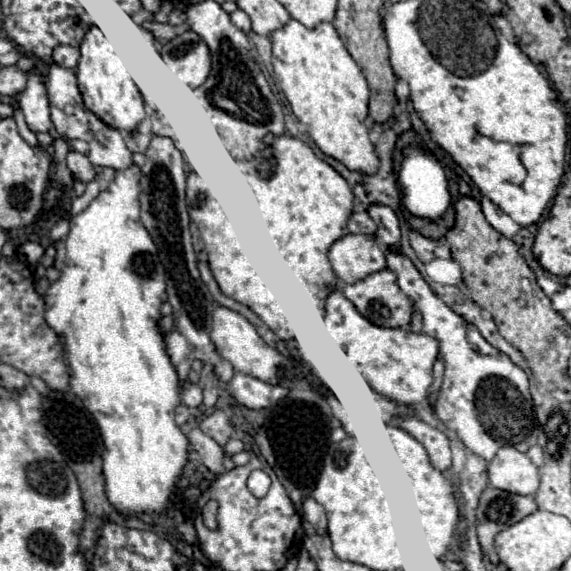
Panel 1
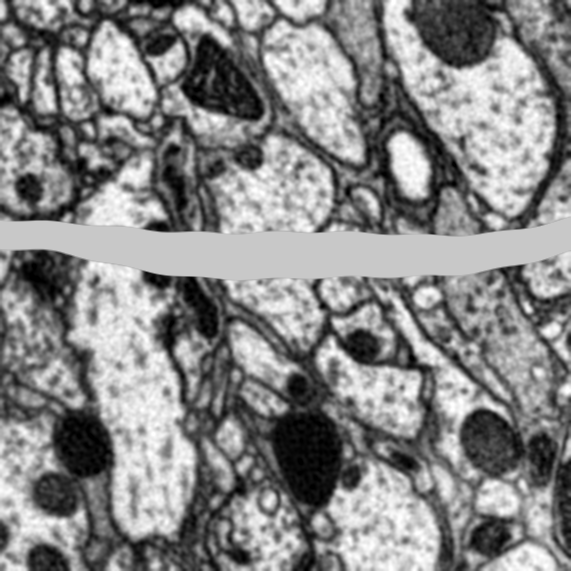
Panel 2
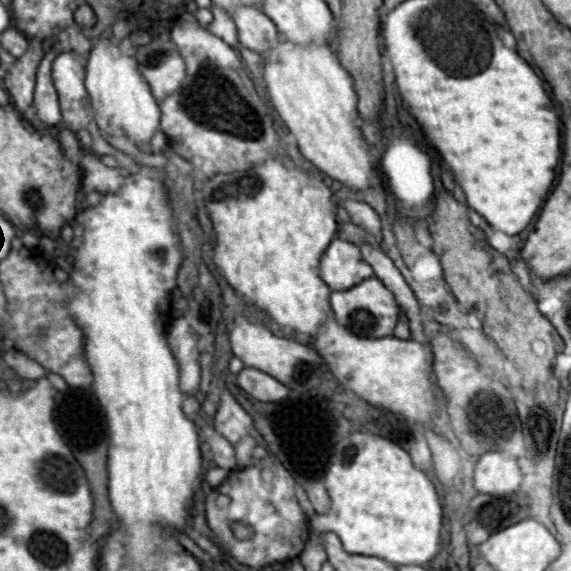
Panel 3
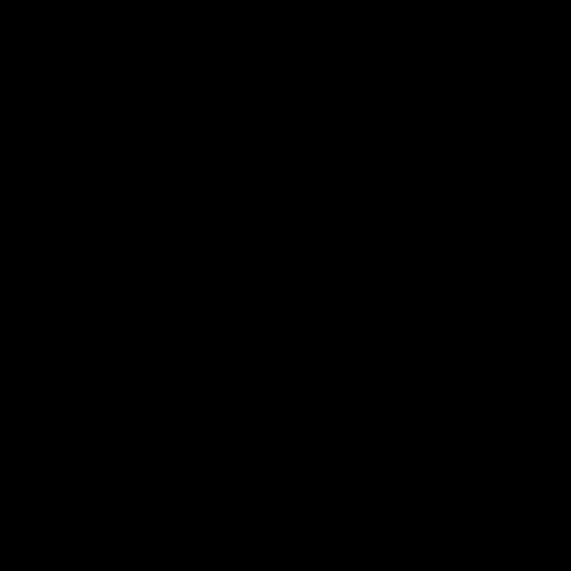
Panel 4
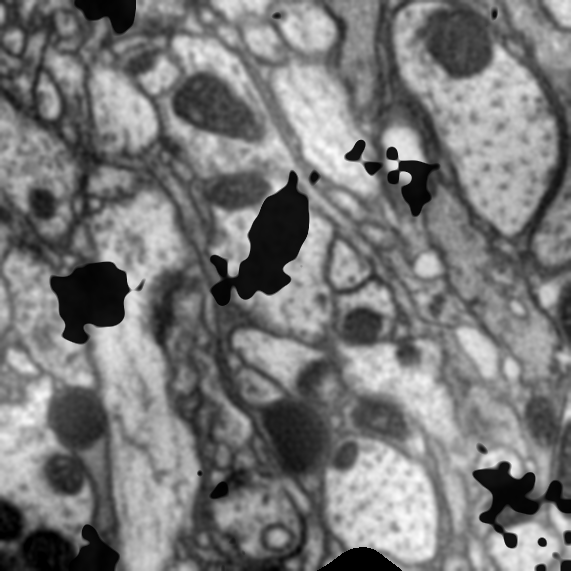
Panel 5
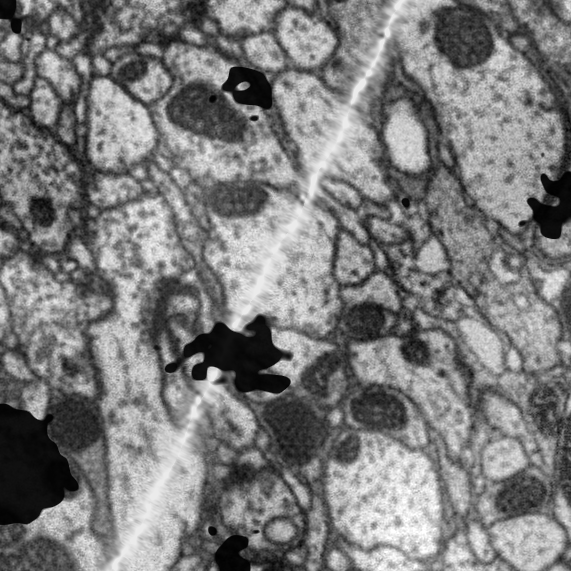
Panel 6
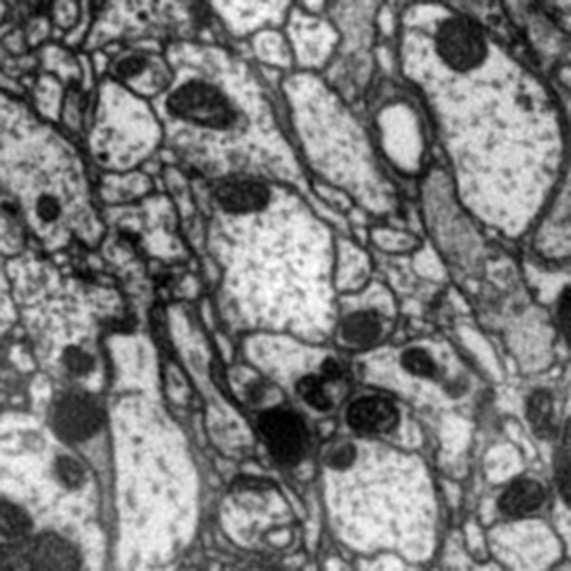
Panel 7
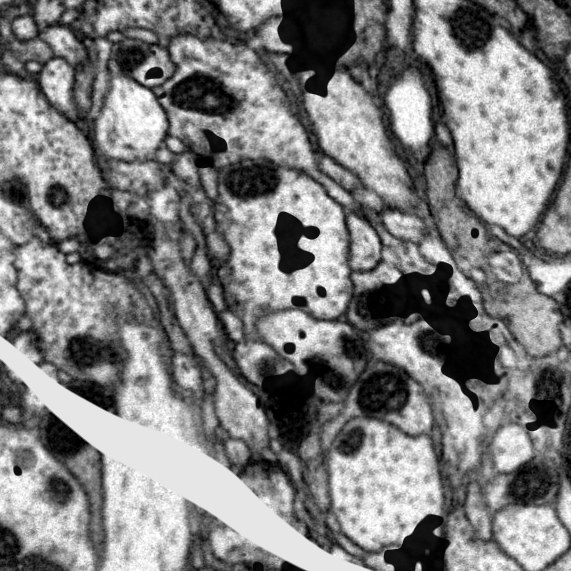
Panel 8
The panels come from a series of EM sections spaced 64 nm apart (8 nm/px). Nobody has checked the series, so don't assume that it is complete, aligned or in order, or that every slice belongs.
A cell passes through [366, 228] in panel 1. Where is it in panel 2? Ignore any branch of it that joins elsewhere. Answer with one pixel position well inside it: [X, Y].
[348, 213]

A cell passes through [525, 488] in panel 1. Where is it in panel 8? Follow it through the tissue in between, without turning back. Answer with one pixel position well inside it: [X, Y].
[512, 447]

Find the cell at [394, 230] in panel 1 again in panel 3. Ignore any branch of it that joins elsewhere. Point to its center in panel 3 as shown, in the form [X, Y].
[361, 214]

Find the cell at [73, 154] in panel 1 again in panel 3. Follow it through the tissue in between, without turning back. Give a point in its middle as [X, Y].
[97, 177]

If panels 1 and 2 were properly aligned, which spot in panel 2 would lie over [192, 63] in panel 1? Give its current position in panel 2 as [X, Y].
[175, 58]

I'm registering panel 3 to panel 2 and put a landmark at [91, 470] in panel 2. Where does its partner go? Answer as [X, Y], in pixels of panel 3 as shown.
[90, 449]

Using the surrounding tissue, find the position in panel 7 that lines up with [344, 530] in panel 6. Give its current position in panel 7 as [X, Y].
[340, 537]

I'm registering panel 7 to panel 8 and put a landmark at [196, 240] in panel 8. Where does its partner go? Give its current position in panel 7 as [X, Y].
[187, 256]

